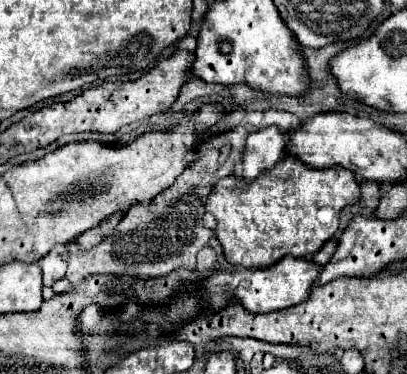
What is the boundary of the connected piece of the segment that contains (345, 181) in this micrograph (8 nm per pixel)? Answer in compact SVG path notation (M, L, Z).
M286 156L254 182L236 176L220 180L208 196L206 210L218 220L216 238L230 264L270 268L282 256L314 256L338 230L344 206L360 202L360 186L344 168L314 170Z

